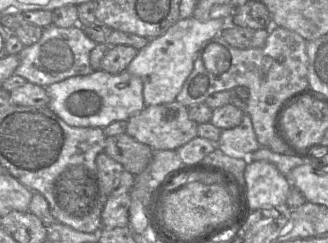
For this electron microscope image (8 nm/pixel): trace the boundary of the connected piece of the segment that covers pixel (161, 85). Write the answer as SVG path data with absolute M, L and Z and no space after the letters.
M193 16L180 18L163 35L151 39L145 47L138 50L125 71L142 79L145 106L175 101L193 70L196 53L202 43L218 36L227 24L231 24L228 19L200 21Z

